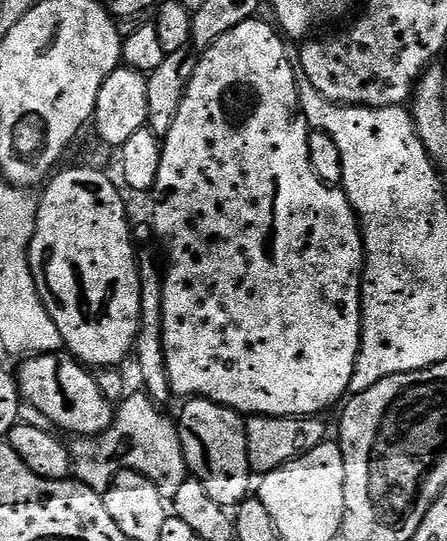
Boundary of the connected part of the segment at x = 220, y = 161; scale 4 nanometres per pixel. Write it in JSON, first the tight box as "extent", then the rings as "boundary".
{"extent":[151,18,363,417],"boundary":[[[262,18],[246,19],[237,29],[229,29],[225,37],[218,39],[213,46],[202,52],[201,58],[195,64],[195,72],[189,81],[189,89],[181,101],[181,109],[177,109],[177,117],[173,121],[173,129],[162,136],[161,139],[161,161],[157,169],[157,181],[153,198],[155,204],[151,207],[151,227],[155,230],[157,238],[163,242],[163,247],[167,250],[167,271],[162,276],[163,282],[163,349],[165,357],[165,369],[168,370],[168,381],[171,386],[172,396],[198,397],[208,399],[214,403],[220,403],[226,407],[232,407],[234,411],[242,413],[244,416],[252,415],[293,415],[296,417],[319,417],[327,411],[339,398],[351,390],[353,381],[353,369],[359,356],[359,338],[363,332],[363,232],[359,229],[359,219],[355,216],[355,211],[349,205],[347,194],[343,192],[342,186],[331,187],[317,173],[313,171],[313,165],[309,161],[309,128],[307,119],[299,112],[299,94],[295,84],[296,64],[289,57],[287,52],[288,44],[284,36],[270,22],[262,23]]]}

